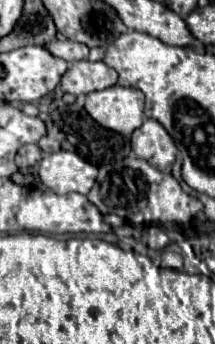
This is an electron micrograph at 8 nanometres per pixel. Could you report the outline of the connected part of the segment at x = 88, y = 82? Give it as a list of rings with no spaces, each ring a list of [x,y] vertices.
[[[76,61],[68,65],[68,71],[64,73],[60,87],[64,93],[72,95],[86,95],[90,91],[106,89],[116,85],[118,73],[104,65],[102,61]]]

